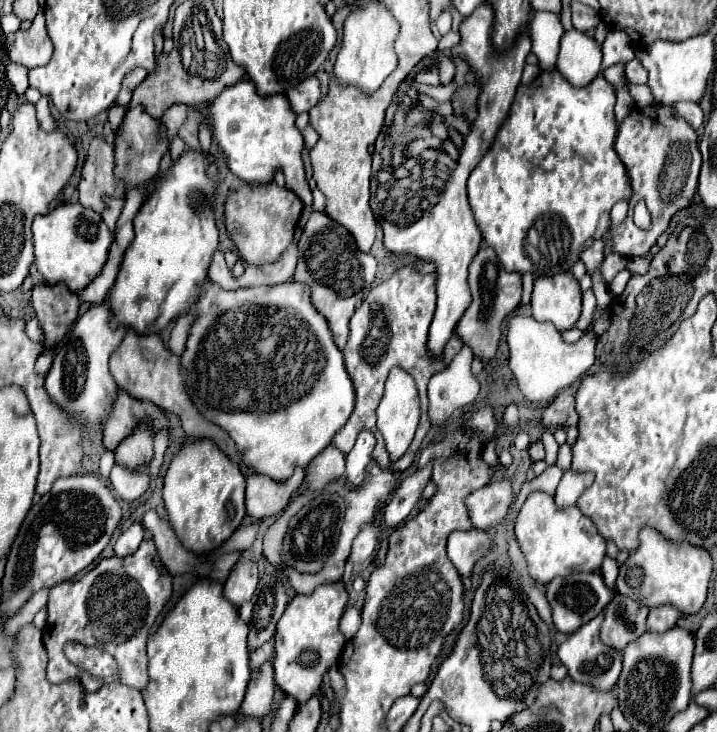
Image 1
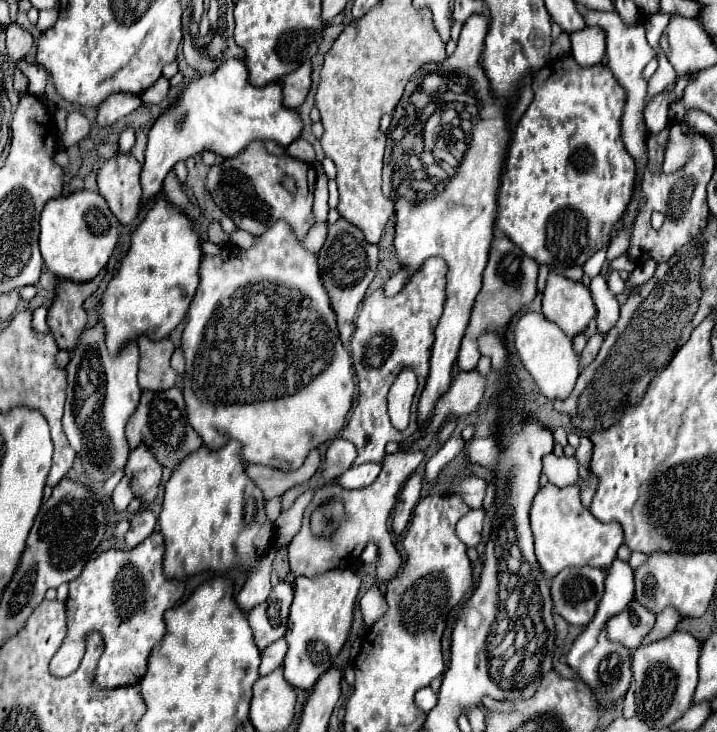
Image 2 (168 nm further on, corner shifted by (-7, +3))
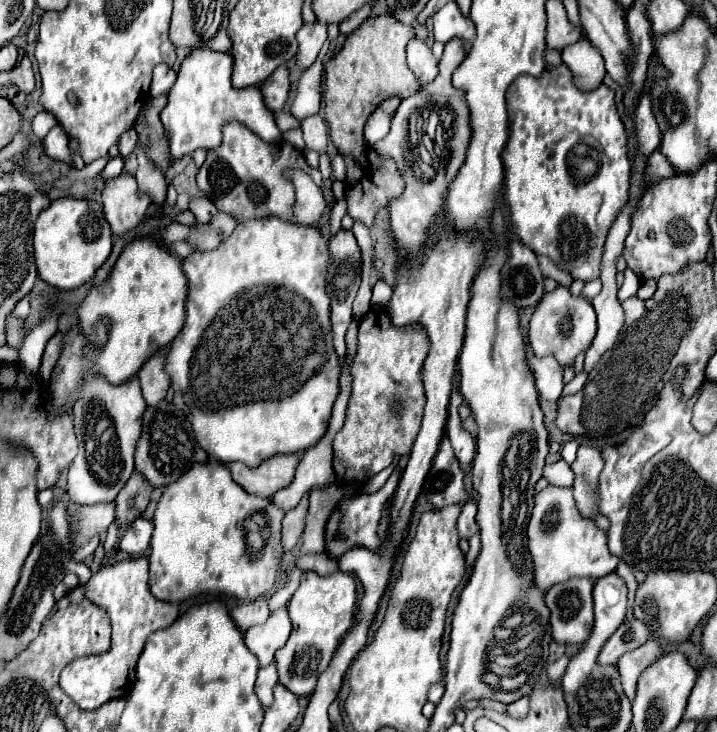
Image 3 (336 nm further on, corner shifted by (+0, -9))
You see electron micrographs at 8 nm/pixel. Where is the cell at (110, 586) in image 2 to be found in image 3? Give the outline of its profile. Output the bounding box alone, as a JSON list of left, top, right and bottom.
[60,556,178,710]

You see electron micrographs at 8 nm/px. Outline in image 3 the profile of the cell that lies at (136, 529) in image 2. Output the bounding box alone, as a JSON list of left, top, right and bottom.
[120,518,152,556]

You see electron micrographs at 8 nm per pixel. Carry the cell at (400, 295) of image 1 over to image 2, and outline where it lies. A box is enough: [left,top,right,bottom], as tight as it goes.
[341,258,447,466]

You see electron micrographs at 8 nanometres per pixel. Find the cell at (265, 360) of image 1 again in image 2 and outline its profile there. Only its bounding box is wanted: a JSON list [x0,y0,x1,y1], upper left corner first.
[181,220,355,470]

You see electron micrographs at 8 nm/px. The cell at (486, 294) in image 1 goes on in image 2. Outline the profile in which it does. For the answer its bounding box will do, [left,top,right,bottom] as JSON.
[459,234,539,372]

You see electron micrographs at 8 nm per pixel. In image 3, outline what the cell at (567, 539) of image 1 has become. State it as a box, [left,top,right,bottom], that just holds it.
[528,486,620,590]

